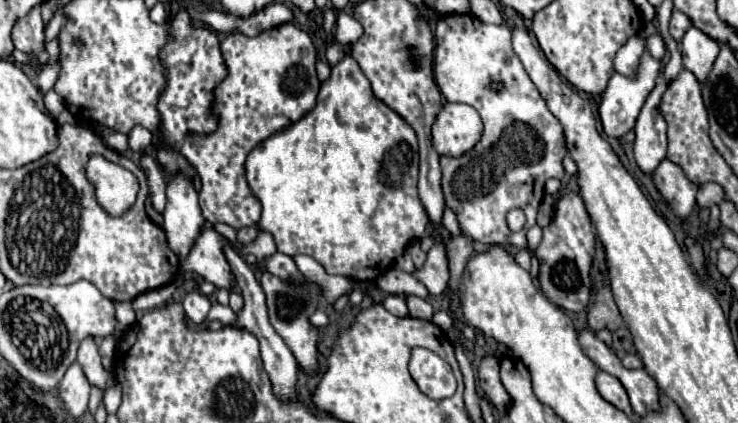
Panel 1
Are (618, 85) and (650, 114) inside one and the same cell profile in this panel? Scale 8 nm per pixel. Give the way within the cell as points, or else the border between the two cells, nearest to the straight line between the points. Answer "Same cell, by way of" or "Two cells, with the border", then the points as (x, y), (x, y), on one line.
Two cells, with the border (634, 130), (637, 117), (649, 93), (655, 87), (658, 78), (661, 77)

